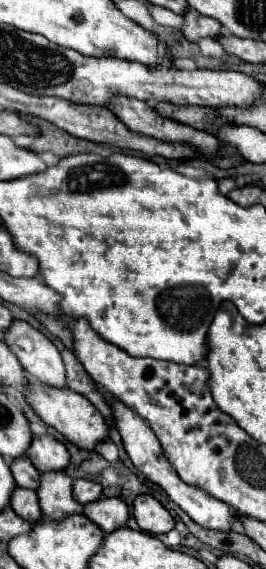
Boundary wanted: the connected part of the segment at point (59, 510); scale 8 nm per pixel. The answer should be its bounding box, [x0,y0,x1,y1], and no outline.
[38,471,84,521]

